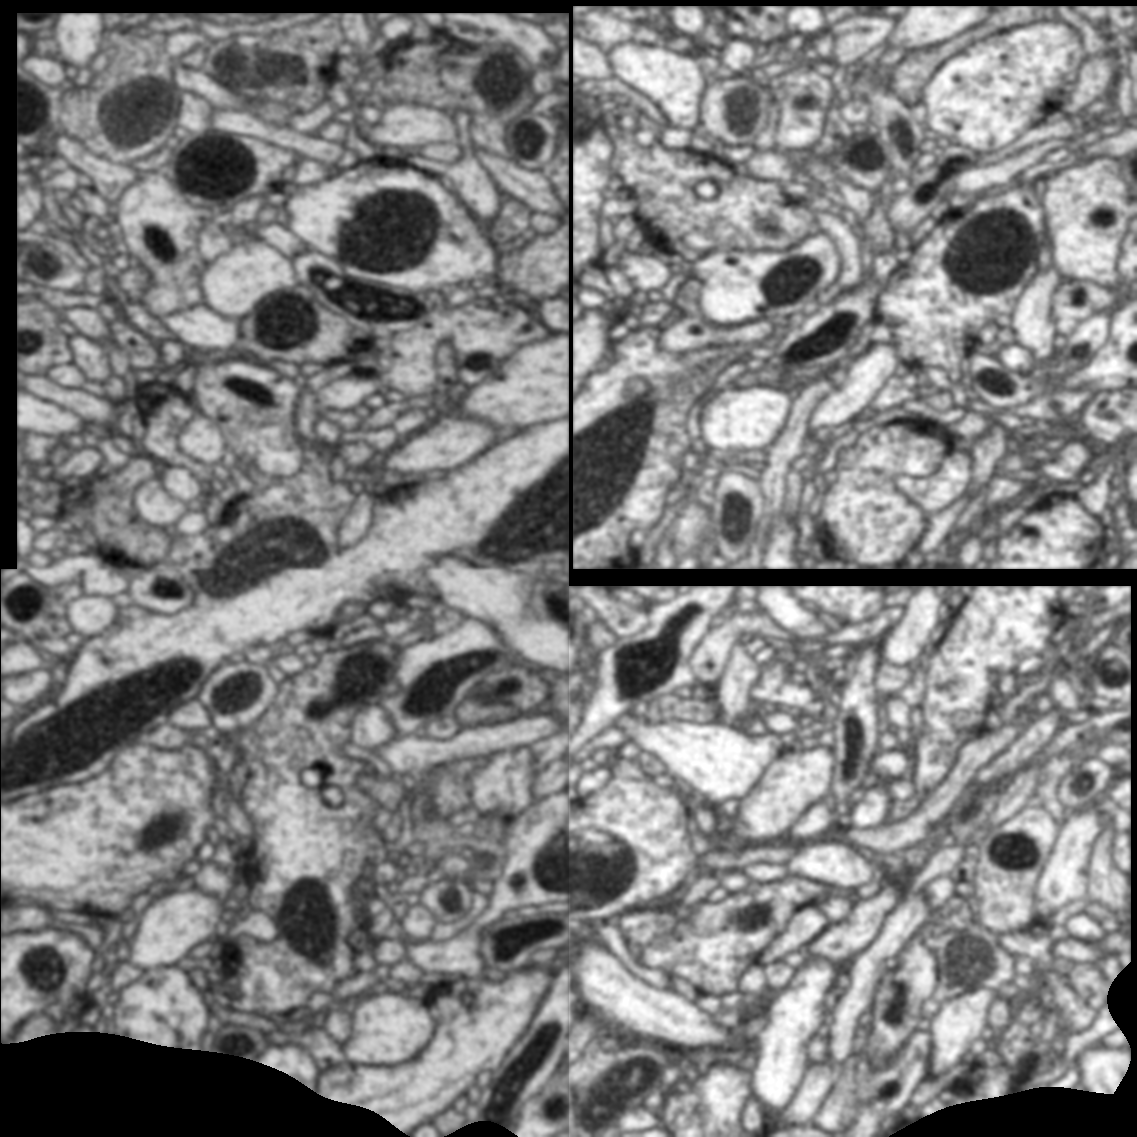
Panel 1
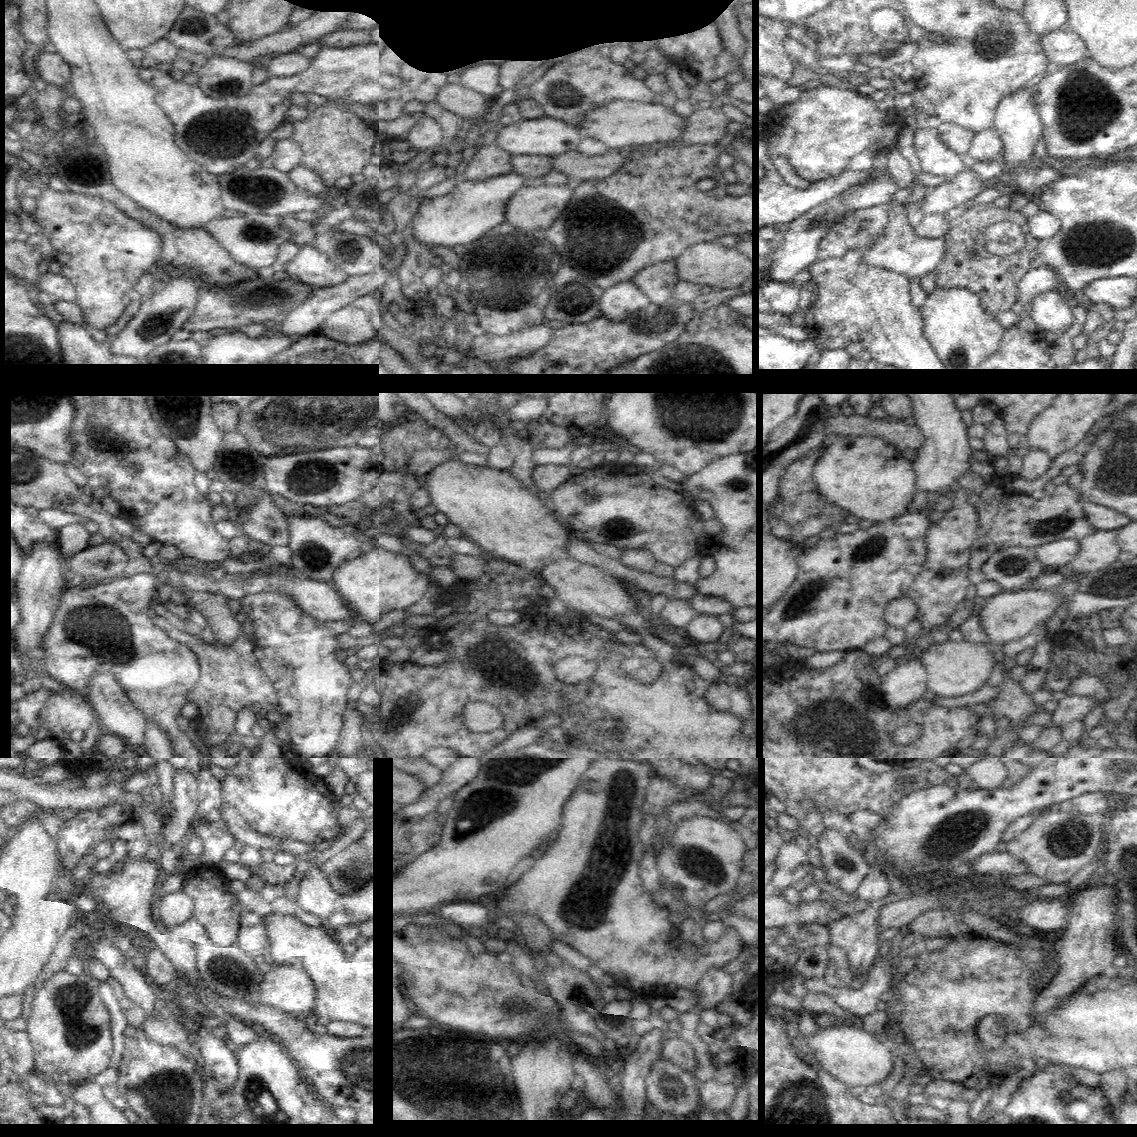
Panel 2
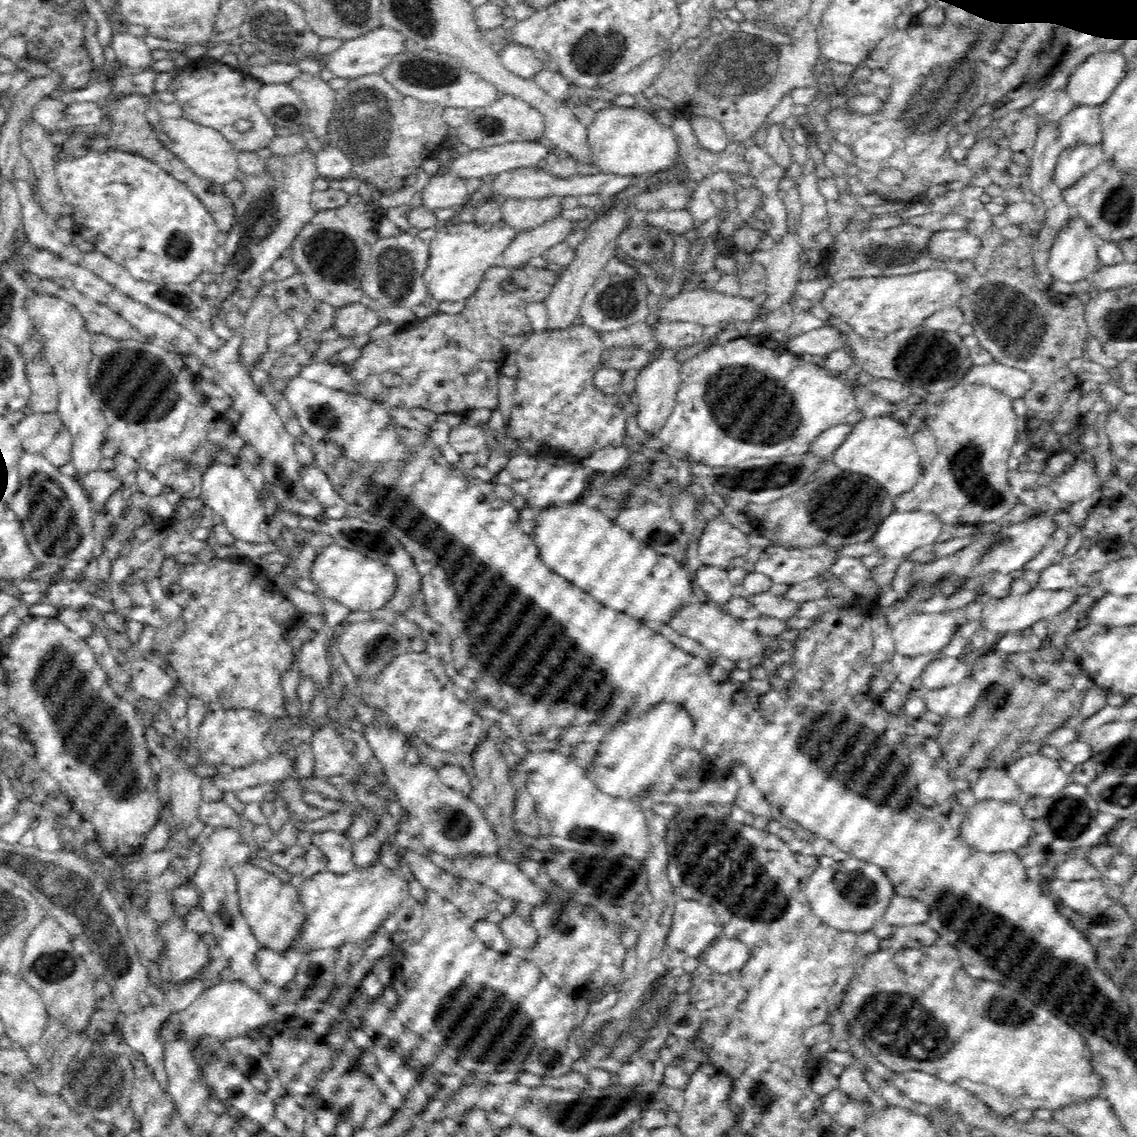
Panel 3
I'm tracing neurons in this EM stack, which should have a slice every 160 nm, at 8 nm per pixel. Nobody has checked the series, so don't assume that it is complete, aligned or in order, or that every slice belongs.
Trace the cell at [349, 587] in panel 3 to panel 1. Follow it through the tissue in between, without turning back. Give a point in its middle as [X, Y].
[749, 420]

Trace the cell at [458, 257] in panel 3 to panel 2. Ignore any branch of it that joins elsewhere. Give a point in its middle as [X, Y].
[474, 209]

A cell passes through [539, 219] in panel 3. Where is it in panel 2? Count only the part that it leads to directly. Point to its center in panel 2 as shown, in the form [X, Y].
[490, 162]

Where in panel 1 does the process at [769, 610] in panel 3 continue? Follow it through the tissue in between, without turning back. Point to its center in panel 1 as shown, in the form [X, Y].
[382, 418]

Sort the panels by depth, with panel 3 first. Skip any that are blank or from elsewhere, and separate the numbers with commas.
3, 1, 2

